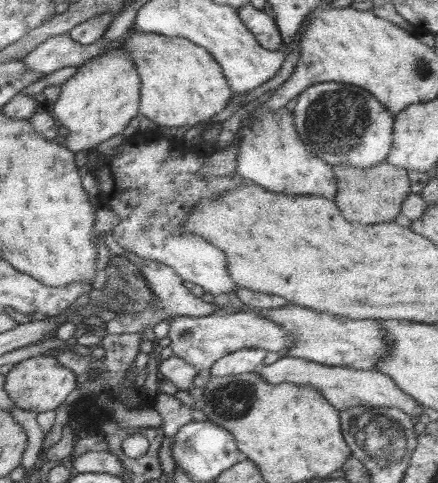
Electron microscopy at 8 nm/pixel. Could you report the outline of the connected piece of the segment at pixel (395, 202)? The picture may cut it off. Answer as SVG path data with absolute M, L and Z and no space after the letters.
M385 161L370 169L354 169L350 165L334 165L331 169L337 189L333 202L350 223L370 225L393 220L400 211L402 200L410 192L407 171Z

